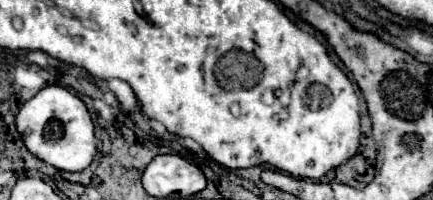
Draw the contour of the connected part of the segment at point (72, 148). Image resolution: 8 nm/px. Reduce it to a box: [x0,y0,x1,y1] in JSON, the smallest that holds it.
[17,85,95,171]

